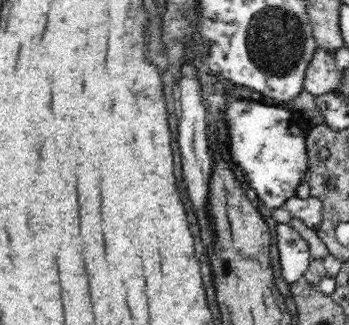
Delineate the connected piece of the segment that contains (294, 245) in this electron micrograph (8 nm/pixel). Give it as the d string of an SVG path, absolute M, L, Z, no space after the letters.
M278 223L273 238L279 249L280 283L286 288L288 282L303 276L313 256L309 253L307 241L289 223Z

